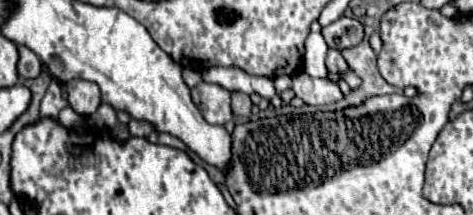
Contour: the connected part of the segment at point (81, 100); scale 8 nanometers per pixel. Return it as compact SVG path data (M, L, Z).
M67 81L65 89L69 93L69 105L79 115L93 115L101 105L101 93L97 85L89 81Z

